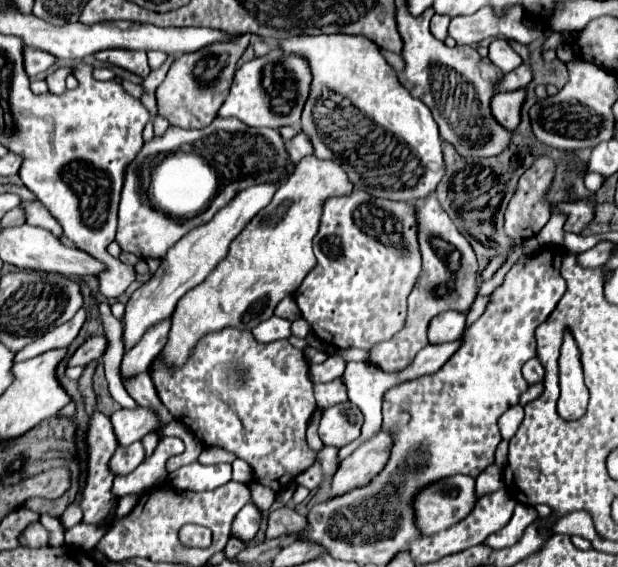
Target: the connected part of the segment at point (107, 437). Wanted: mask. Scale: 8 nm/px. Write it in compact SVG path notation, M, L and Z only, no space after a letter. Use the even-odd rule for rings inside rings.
M98 410L94 414L90 414L90 424L86 430L86 448L88 448L88 476L86 476L86 486L82 490L80 508L84 512L84 522L94 524L94 522L100 522L102 518L106 518L106 514L110 512L110 506L114 506L114 502L116 502L116 496L112 494L114 476L108 470L108 460L112 458L114 450L118 448L118 444L114 442L110 418L100 414Z

